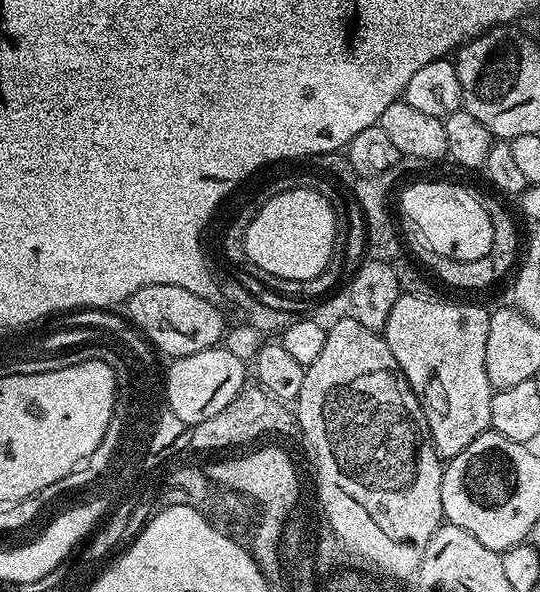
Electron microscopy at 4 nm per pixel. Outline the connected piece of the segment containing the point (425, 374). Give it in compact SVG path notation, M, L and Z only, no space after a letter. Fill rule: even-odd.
M402 292L401 298L391 309L383 336L387 347L391 347L393 363L407 379L409 388L419 399L425 412L433 446L442 458L459 455L467 443L471 443L490 428L491 399L495 392L487 379L487 327L490 310L477 305L452 305L449 301L432 301L429 295Z

